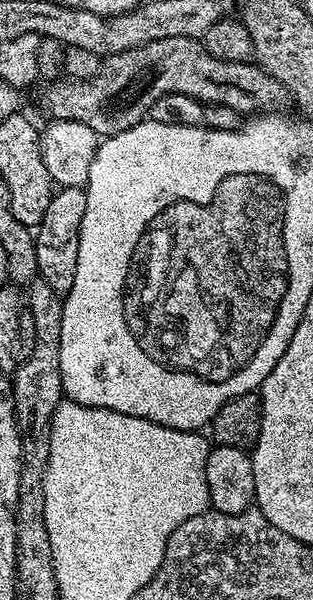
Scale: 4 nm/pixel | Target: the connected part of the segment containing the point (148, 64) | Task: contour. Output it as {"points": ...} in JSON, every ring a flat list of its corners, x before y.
{"points":[[168,37,155,39,151,43,143,43,139,47,131,47,127,51,119,51,115,55,104,58,99,71,91,79,75,81,72,79,57,79,45,93,45,105,49,108,49,117,55,121,74,121,87,123,91,131,99,135,112,135,119,131,127,131,148,118,155,99,163,95,179,93,191,95,200,101,212,105,231,107,242,115,261,115,273,111,276,105,287,101,287,90,280,81,271,76,266,69,249,61,224,61,207,51,207,47,195,37]]}

